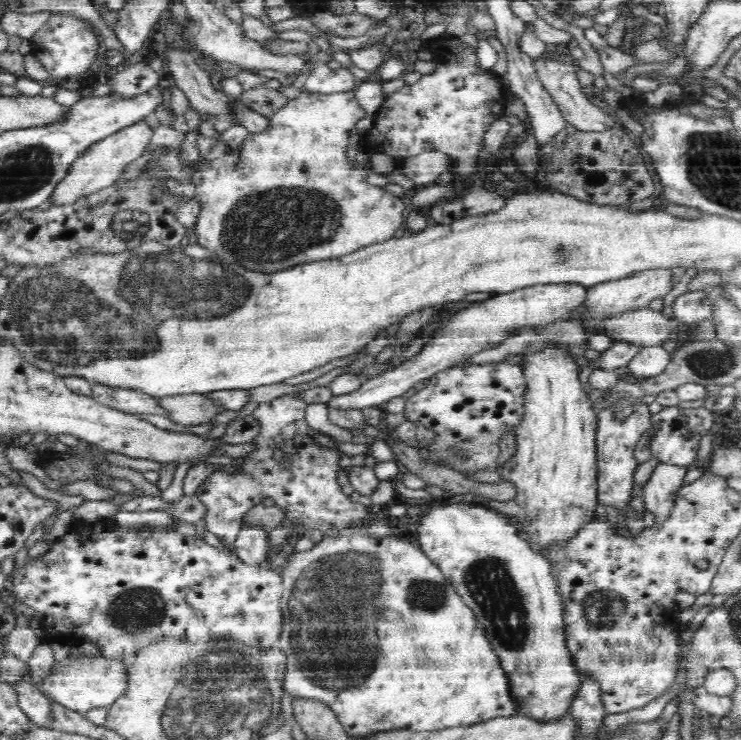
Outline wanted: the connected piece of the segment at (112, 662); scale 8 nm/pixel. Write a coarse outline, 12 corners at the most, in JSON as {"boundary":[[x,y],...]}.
{"boundary":[[55,659],[39,689],[52,705],[84,714],[111,705],[126,662]]}

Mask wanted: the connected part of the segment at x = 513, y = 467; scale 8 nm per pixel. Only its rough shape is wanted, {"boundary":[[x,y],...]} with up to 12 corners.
{"boundary":[[565,347],[526,354],[516,496],[538,553],[600,520],[597,414]]}

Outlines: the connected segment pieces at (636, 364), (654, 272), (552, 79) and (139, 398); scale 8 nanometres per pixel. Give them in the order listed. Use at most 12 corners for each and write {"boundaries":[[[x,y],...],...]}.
{"boundaries":[[[661,344],[640,348],[627,367],[635,379],[664,372],[671,353]],[[648,267],[585,290],[593,312],[649,306],[674,290],[672,267]],[[558,55],[538,58],[543,88],[572,131],[621,127],[588,101],[579,67]],[[93,386],[98,404],[132,416],[168,418],[158,398]]]}

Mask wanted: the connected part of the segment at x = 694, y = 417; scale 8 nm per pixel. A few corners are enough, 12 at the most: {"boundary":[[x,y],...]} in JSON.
{"boundary":[[702,407],[650,413],[647,445],[662,463],[690,465],[712,428]]}

